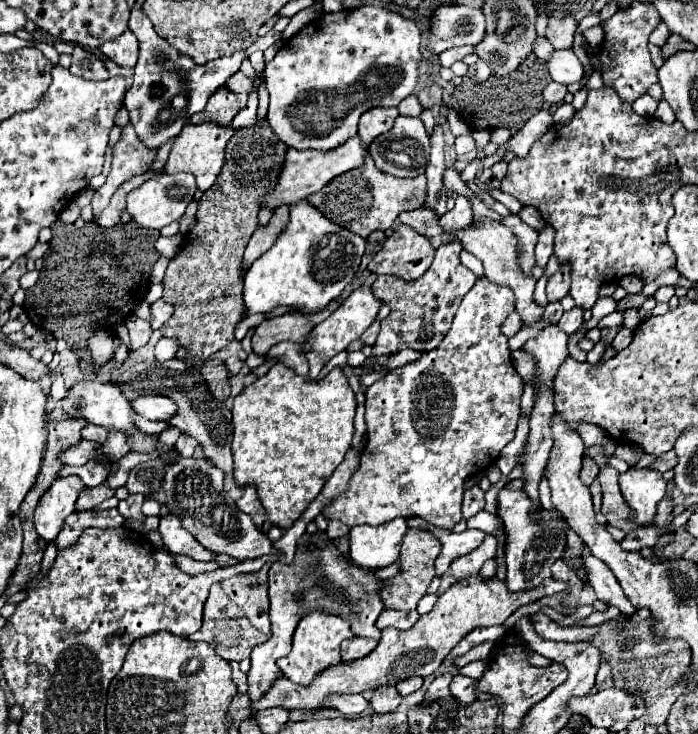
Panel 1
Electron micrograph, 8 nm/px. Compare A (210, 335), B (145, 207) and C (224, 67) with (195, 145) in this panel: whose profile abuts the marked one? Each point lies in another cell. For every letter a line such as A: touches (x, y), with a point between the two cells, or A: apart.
A: touches (223, 163)
B: touches (184, 171)
C: touches (182, 128)

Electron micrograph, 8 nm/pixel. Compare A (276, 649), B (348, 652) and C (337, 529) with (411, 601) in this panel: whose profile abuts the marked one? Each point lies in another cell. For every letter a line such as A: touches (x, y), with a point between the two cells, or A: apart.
A: touches (380, 595)
B: apart
C: apart

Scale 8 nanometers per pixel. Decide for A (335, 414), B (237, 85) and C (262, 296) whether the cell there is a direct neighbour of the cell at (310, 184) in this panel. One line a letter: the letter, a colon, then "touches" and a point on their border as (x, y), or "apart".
A: apart
B: apart
C: touches (297, 201)

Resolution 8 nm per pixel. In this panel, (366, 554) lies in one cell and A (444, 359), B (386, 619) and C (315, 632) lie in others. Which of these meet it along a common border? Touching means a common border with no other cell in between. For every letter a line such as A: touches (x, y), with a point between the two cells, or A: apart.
A: touches (381, 523)
B: apart
C: apart

